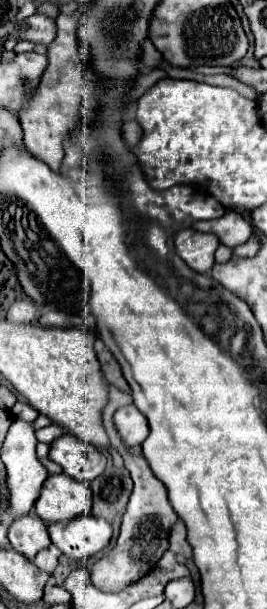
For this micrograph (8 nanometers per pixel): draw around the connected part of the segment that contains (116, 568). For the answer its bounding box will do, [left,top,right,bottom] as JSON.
[90,386,178,592]

